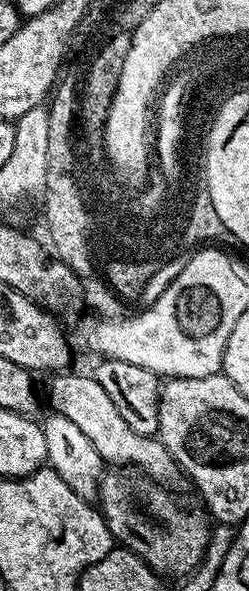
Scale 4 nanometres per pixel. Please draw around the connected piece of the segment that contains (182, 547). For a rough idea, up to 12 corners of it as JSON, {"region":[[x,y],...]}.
{"region":[[131,471],[97,505],[112,538],[154,573],[187,573],[213,521]]}

